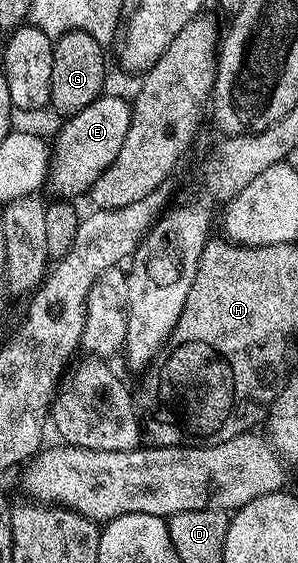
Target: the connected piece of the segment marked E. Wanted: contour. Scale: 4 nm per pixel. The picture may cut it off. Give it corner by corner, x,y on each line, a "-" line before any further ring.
103,93
101,98
97,98
88,108
84,108
78,114
71,114
63,121
58,133
52,138
52,153
50,155
50,173
48,175
48,190
54,196
61,196
66,200
77,199
77,194
85,195
91,186
96,184
96,180
116,160
116,152
124,148
124,136
128,136
130,127
130,113
132,106
118,94

